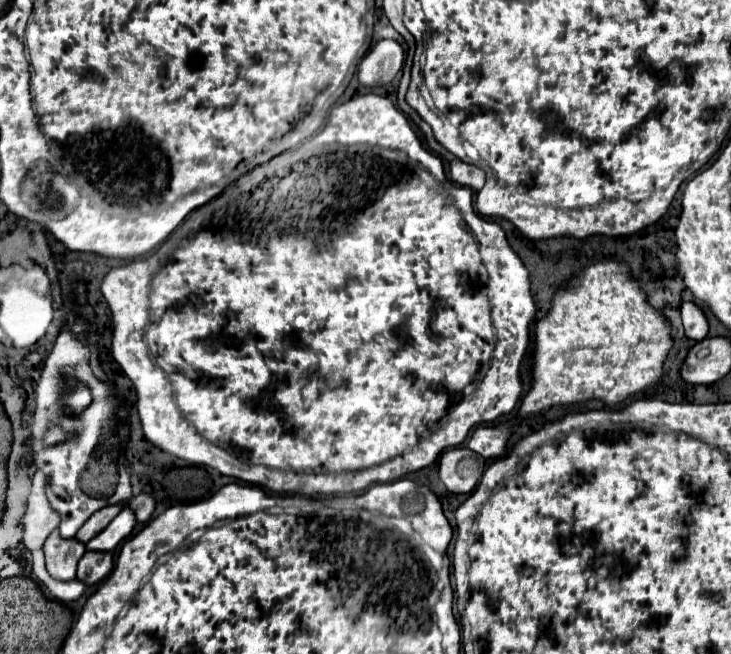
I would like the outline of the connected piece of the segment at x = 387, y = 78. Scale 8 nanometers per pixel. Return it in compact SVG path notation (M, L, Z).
M390 38L378 40L358 64L358 80L362 86L386 86L402 68L404 48Z

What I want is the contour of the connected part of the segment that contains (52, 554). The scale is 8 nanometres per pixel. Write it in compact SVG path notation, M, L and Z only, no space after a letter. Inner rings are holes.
M54 530L44 542L46 554L46 570L56 580L72 580L76 576L76 564L86 552L84 544L76 538L62 538L58 530Z

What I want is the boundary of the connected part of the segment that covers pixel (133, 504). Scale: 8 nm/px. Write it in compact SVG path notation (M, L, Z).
M142 492L142 494L134 496L128 506L134 510L138 522L148 522L150 516L152 516L152 512L154 512L154 498L152 498L152 494Z

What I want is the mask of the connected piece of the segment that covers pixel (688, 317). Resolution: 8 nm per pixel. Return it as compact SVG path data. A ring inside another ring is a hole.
M684 302L682 304L682 322L684 322L684 332L688 338L692 338L692 340L706 338L708 318L696 302Z

